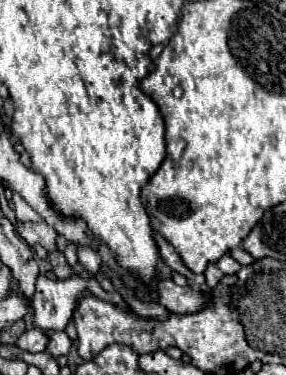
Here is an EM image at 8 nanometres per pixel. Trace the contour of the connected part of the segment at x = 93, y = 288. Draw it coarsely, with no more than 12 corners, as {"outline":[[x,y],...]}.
{"outline":[[96,277],[36,281],[32,311],[42,331],[64,331],[84,291],[128,307]]}

